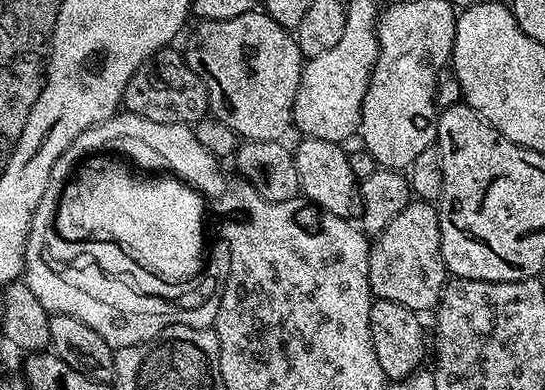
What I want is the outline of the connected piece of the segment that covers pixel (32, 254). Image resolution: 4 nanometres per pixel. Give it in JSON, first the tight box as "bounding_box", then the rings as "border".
{"bounding_box":[24,229,222,344],"border":[[[31,229],[28,240],[26,241],[26,265],[24,267],[24,281],[26,287],[40,300],[47,314],[63,314],[64,316],[74,316],[82,318],[84,324],[88,324],[104,340],[111,344],[133,344],[136,342],[147,342],[150,337],[159,334],[163,326],[195,326],[196,328],[210,328],[214,325],[214,317],[220,308],[222,299],[221,289],[214,288],[214,291],[203,300],[199,306],[183,305],[178,310],[166,310],[162,318],[146,318],[146,306],[148,296],[140,296],[130,290],[122,290],[122,286],[114,286],[118,290],[118,306],[102,306],[98,298],[90,298],[90,294],[82,294],[82,290],[70,290],[62,278],[54,278],[42,262],[38,262],[38,234]]]}

